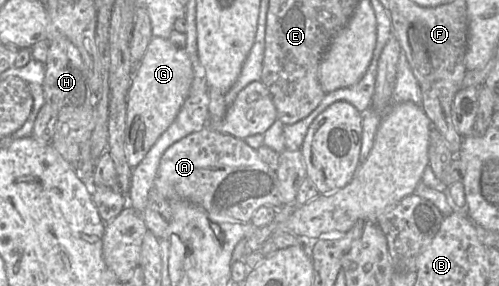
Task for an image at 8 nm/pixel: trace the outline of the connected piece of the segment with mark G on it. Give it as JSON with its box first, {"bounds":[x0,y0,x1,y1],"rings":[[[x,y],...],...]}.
{"bounds":[124,37,192,169],"rings":[[[152,37],[143,58],[134,69],[126,98],[124,149],[132,169],[141,163],[173,123],[189,94],[192,81],[192,64],[185,49],[176,47],[168,39]]]}

